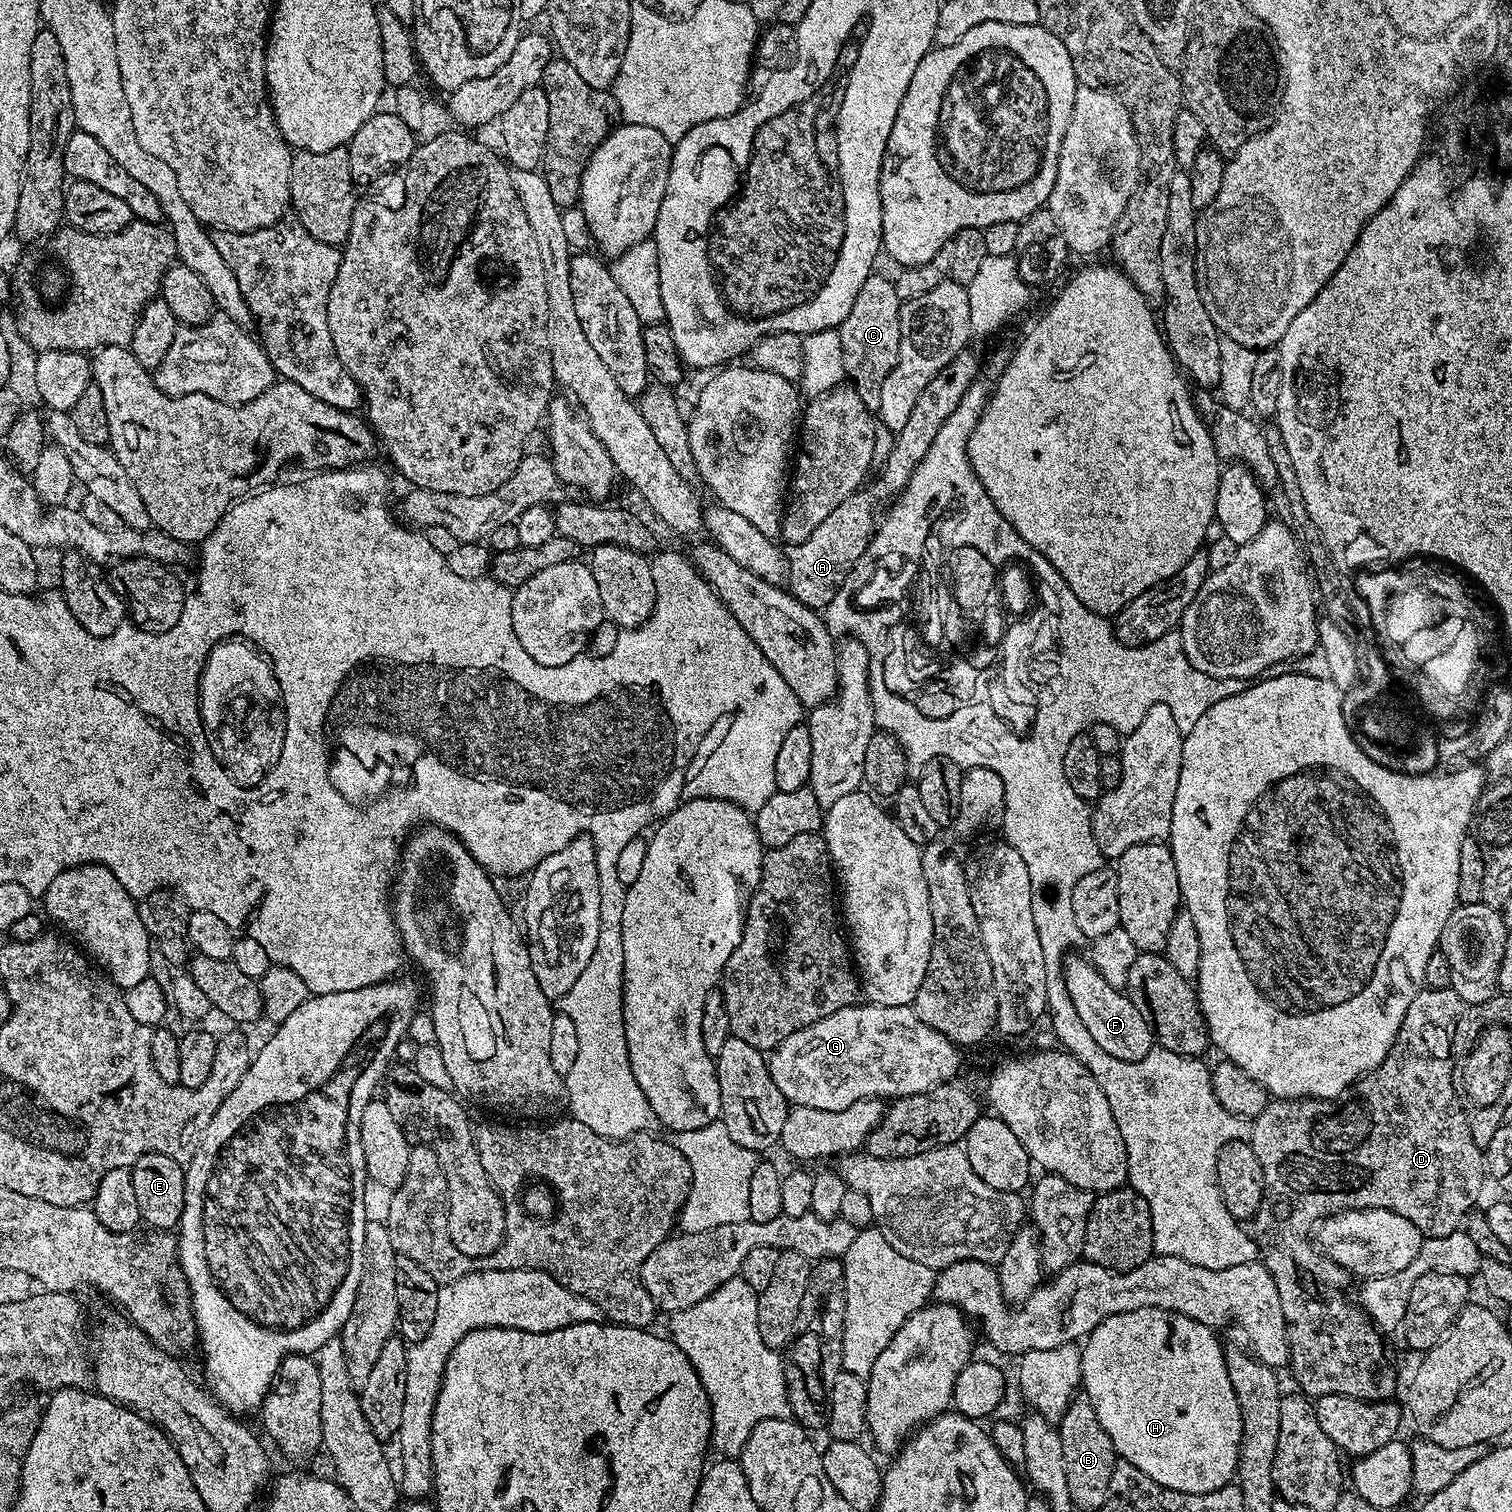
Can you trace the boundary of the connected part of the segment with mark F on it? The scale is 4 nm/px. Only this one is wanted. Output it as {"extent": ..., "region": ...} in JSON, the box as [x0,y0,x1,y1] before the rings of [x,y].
{"extent":[1062,954,1154,1060],"region":[[[1069,954],[1062,965],[1064,973],[1064,989],[1068,992],[1070,1002],[1074,1002],[1074,1010],[1078,1010],[1078,1018],[1082,1018],[1082,1026],[1090,1030],[1090,1038],[1119,1060],[1141,1060],[1154,1047],[1152,1028],[1138,1014],[1138,1006],[1130,1002],[1130,998],[1121,989],[1110,986],[1102,974],[1092,965],[1092,961],[1083,955]]]}

